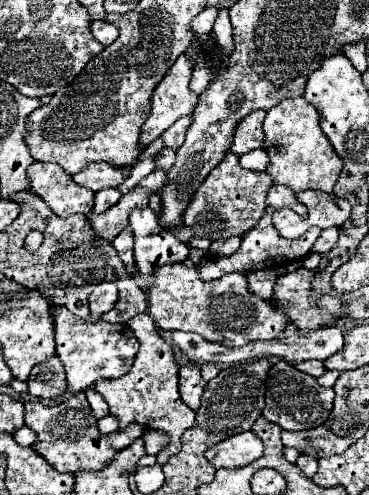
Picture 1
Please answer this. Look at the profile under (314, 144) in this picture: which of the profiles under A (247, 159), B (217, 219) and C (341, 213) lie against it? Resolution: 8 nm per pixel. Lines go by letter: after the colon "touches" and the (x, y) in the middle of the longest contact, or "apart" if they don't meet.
A: touches (267, 156)
B: touches (269, 177)
C: touches (315, 189)

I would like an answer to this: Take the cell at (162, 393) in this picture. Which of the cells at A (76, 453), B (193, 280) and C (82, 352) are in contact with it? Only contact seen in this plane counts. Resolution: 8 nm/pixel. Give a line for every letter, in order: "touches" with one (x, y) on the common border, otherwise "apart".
A: touches (132, 424)
B: touches (152, 319)
C: touches (133, 359)

